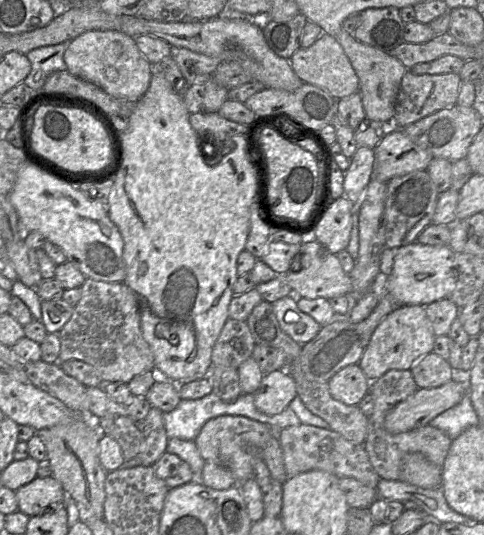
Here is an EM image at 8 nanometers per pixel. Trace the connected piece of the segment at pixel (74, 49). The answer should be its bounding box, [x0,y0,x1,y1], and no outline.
[64,30,153,102]

